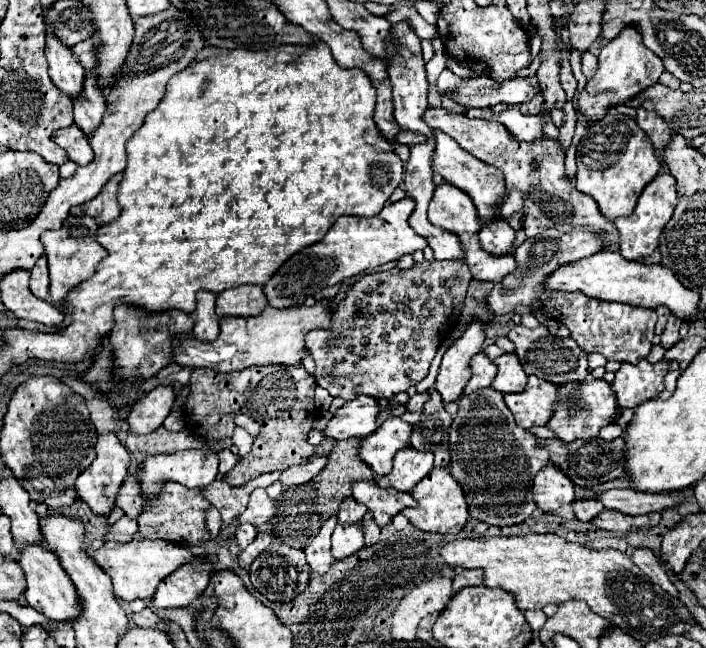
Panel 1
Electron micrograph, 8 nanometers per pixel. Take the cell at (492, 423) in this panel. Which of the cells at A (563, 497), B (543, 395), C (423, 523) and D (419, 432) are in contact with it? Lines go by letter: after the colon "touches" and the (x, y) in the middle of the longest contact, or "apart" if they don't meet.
A: touches (531, 488)
B: touches (515, 422)
C: touches (462, 490)
D: touches (448, 430)

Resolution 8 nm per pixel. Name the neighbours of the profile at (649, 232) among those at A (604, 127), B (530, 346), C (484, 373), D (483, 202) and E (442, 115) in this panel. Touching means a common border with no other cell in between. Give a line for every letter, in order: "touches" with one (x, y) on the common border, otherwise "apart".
A: touches (638, 197)
B: apart
C: apart
D: apart
E: touches (617, 232)

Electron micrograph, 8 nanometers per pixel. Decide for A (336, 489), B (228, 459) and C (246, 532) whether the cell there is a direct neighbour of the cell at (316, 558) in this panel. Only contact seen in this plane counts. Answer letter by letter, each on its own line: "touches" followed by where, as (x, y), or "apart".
A: touches (318, 531)
B: apart
C: apart

